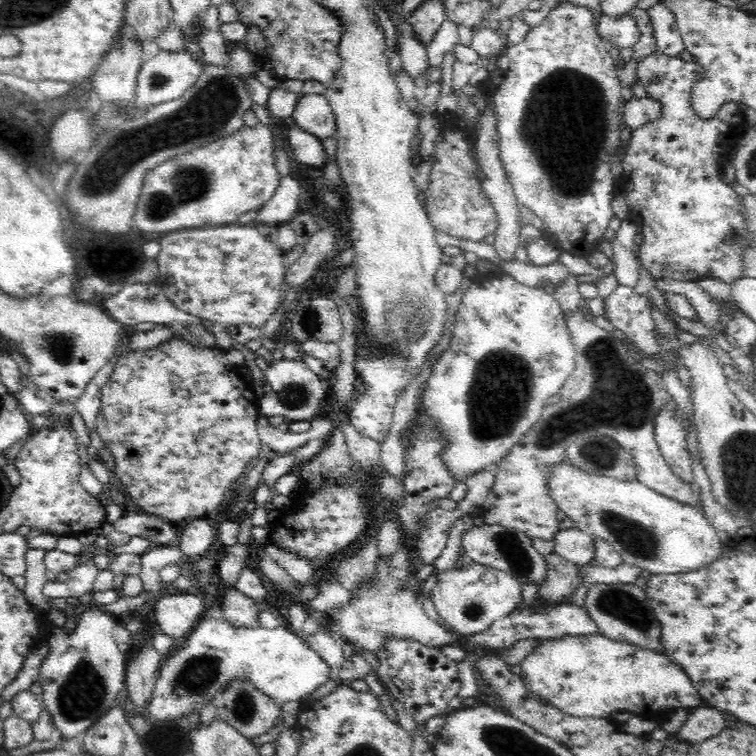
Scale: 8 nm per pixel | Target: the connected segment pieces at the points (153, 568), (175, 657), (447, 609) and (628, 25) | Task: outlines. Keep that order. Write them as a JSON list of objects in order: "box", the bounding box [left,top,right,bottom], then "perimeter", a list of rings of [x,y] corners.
[{"box":[139,545,184,592],"perimeter":[[[163,545],[153,546],[148,552],[141,555],[141,572],[139,578],[143,581],[144,591],[155,592],[162,583],[159,576],[160,570],[178,564],[184,559],[184,554],[179,546]]]},{"box":[148,611,331,721],"perimeter":[[[205,611],[186,637],[185,646],[176,652],[169,652],[162,660],[152,700],[148,704],[149,714],[156,721],[181,720],[210,702],[218,704],[222,692],[228,688],[228,684],[238,678],[251,682],[280,707],[290,700],[305,700],[316,688],[330,678],[331,668],[328,663],[308,644],[304,643],[289,626],[276,628],[264,628],[260,625],[236,627],[222,614]]]},{"box":[431,561,522,636],"perimeter":[[[470,561],[440,574],[431,592],[435,608],[454,634],[470,636],[484,632],[499,618],[508,616],[522,602],[522,584],[506,572]]]},{"box":[596,13,640,50],"perimeter":[[[601,13],[596,17],[596,24],[602,42],[617,46],[618,50],[632,48],[640,41],[638,22],[631,13],[620,15],[620,18]]]}]

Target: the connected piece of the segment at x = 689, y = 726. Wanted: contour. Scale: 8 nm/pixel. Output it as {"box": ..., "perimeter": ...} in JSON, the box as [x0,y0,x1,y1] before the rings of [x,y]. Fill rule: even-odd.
{"box":[673,706,726,744],"perimeter":[[[698,706],[691,710],[688,720],[673,735],[677,740],[700,744],[726,729],[726,719],[716,708]]]}

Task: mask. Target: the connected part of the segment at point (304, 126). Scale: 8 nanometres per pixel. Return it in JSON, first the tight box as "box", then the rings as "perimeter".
{"box":[292,95,336,140],"perimeter":[[[302,95],[292,117],[304,132],[320,140],[332,138],[336,134],[336,117],[325,95]]]}

